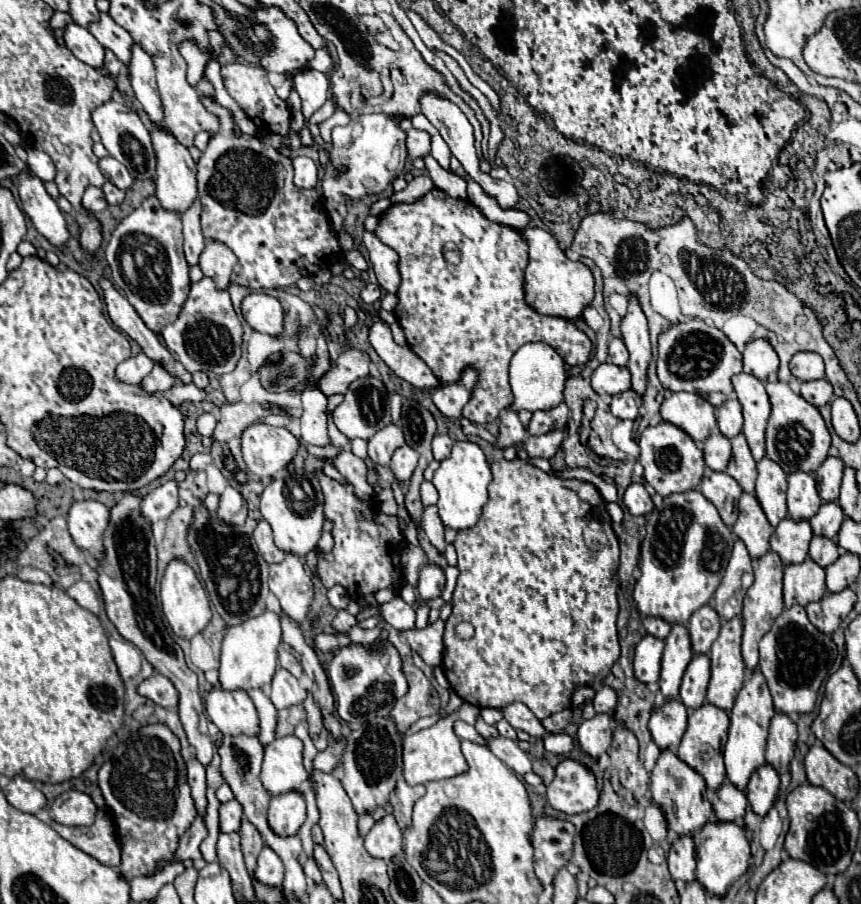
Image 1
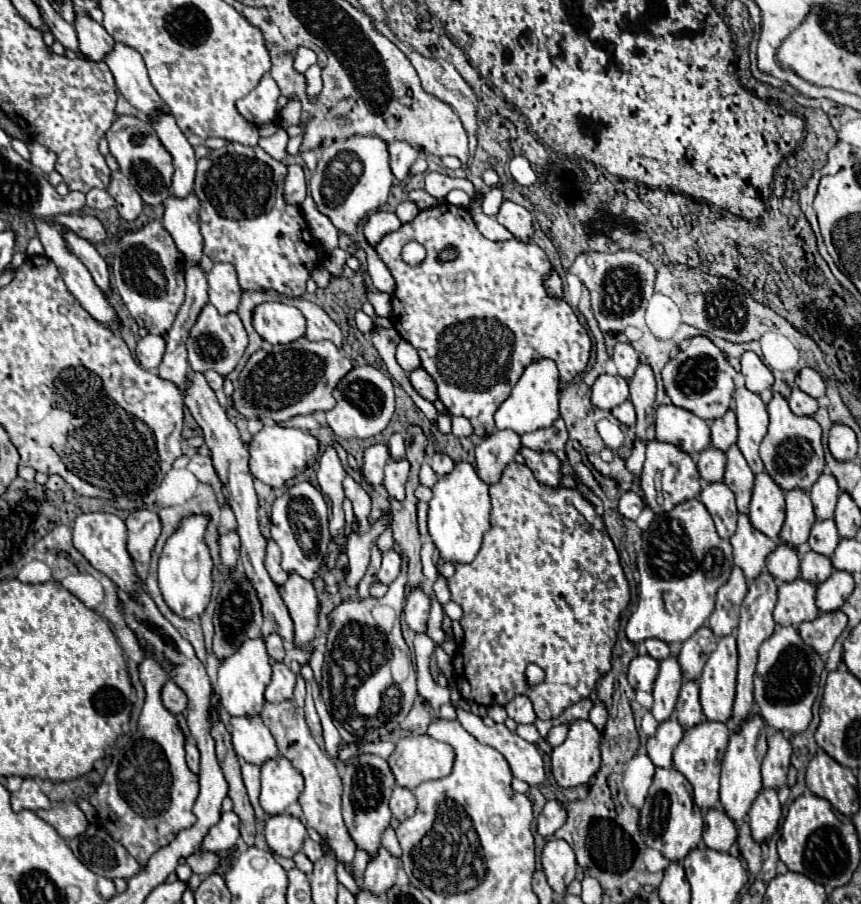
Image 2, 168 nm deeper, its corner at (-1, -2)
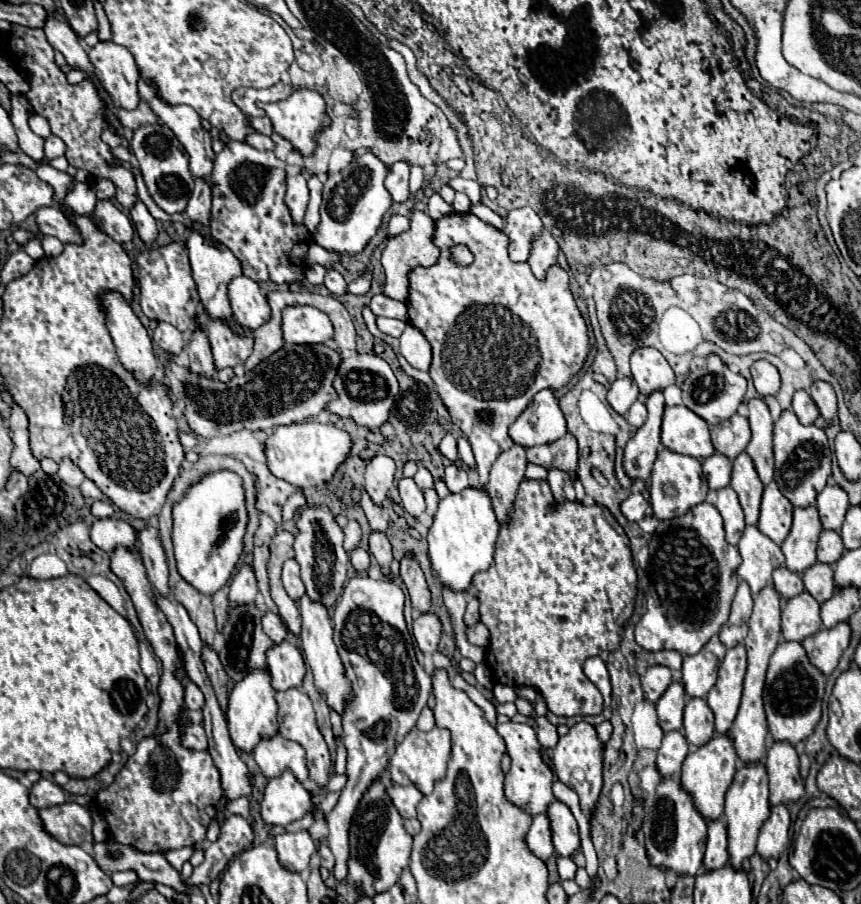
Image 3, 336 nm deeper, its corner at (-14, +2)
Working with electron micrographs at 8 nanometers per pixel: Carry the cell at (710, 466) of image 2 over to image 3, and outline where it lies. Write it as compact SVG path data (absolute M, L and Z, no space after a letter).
M714 453L704 459L704 477L708 481L710 489L722 489L730 485L730 473L732 473L732 461L726 455Z

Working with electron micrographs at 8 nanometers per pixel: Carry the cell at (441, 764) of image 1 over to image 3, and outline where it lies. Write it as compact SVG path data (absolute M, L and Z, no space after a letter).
M434 727L428 733L412 729L404 737L404 741L396 747L396 753L390 759L390 777L398 785L414 783L424 795L428 795L434 787L434 781L438 781L446 775L446 765L448 765L450 755L452 755L452 739L450 739L448 731L444 731L440 727Z

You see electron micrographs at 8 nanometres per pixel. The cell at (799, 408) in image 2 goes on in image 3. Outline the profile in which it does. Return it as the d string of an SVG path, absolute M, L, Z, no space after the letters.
M796 391L794 393L792 409L798 415L802 425L810 425L820 417L820 411L816 411L816 403L812 403L812 397L806 391Z

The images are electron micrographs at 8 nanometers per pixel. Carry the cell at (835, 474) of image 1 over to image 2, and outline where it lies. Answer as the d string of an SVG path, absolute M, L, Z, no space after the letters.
M821 475L817 479L817 483L811 487L809 497L811 497L813 509L815 509L817 521L833 519L837 497L839 497L839 487L837 487L835 479L831 479L831 475Z

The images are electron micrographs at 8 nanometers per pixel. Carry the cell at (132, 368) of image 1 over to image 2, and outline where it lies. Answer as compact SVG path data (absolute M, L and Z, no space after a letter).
M147 335L137 343L137 359L143 369L157 369L165 353L165 339L159 335Z

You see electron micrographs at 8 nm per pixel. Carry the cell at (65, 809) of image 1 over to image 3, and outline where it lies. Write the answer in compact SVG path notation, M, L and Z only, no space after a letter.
M62 803L40 809L40 819L46 831L66 845L88 847L92 843L92 815L84 805Z

